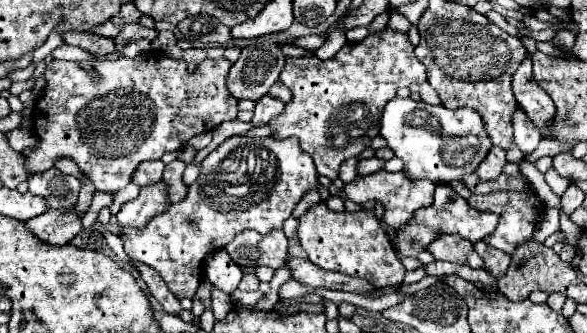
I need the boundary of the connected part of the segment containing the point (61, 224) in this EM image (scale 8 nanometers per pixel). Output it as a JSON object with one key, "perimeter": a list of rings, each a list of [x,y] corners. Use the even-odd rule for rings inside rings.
{"perimeter":[[[72,206],[70,210],[58,208],[44,212],[42,216],[28,220],[26,226],[46,244],[68,244],[82,230],[82,220],[76,214],[76,206]]]}

